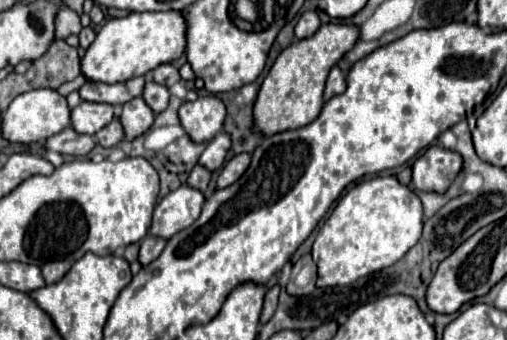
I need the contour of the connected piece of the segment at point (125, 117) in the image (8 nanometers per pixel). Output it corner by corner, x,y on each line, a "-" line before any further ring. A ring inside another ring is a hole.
137,97
123,105
123,113
119,119
125,129
125,139
133,141
141,137
145,131
149,131
149,127
153,125
155,113
147,107
147,103
141,97

